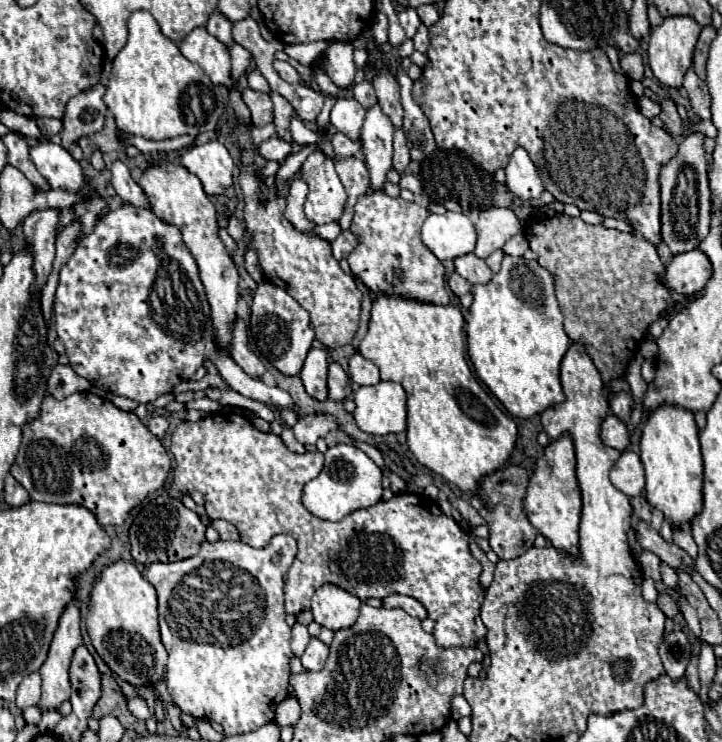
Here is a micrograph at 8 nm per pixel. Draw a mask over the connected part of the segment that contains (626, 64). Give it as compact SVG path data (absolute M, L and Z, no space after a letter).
M635 52L635 54L623 54L621 56L621 68L625 74L631 76L631 80L643 80L643 62L641 62L641 56Z

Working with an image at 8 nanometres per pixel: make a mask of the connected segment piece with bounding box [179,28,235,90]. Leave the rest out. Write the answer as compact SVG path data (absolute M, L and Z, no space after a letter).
M195 28L191 34L187 34L187 38L179 44L179 50L187 60L199 64L213 84L227 86L229 90L235 88L231 78L229 50L205 28Z

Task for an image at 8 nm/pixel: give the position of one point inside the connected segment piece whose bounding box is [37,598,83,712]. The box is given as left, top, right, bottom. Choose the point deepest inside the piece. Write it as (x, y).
(55, 671)

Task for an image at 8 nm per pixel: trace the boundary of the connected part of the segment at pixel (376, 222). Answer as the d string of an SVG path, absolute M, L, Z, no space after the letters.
M387 194L361 196L351 222L351 232L359 236L357 248L347 258L351 272L375 294L401 296L427 304L451 304L445 266L421 242L421 226L427 216L427 208L415 202L405 202L403 198L391 198Z

